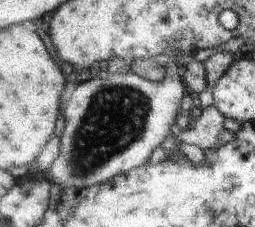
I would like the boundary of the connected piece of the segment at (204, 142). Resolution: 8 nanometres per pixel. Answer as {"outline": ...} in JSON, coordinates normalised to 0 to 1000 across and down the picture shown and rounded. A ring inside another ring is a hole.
{"outline":[[[847,463],[796,480],[796,502],[761,533],[761,551],[694,595],[698,626],[761,634],[792,656],[851,670],[878,656],[890,630],[871,621],[871,590],[894,568],[878,555],[886,507]]]}

